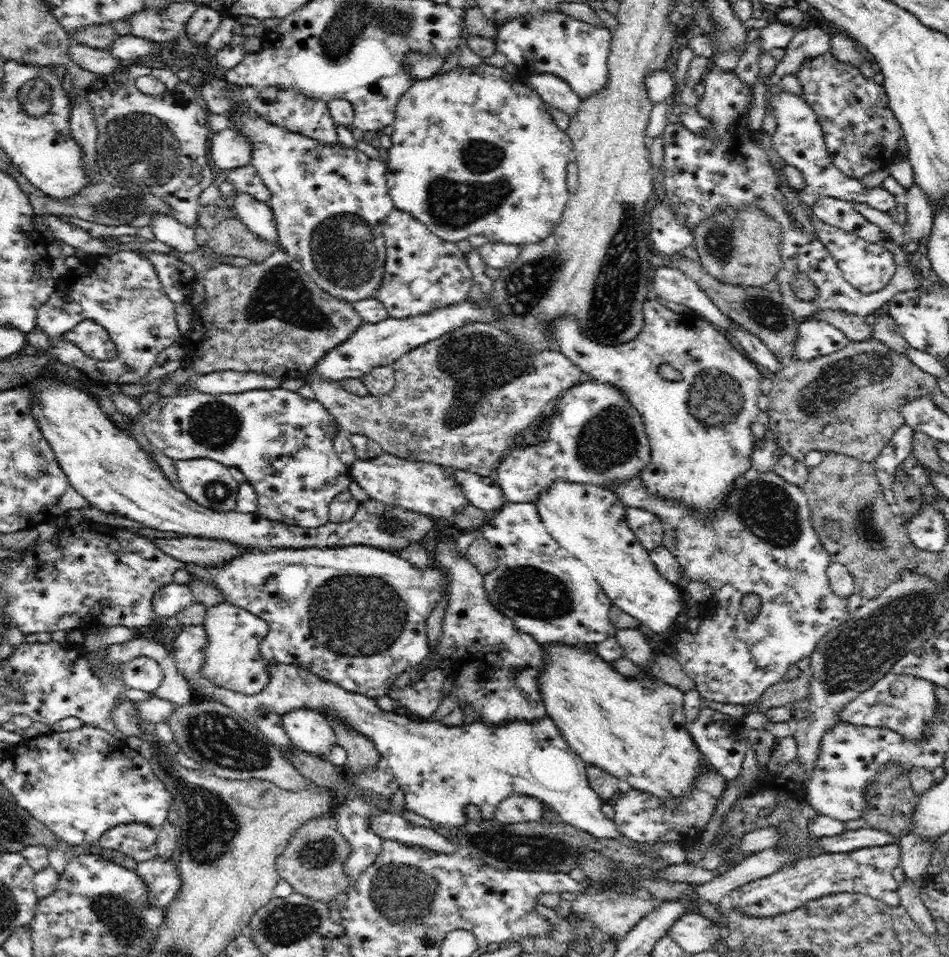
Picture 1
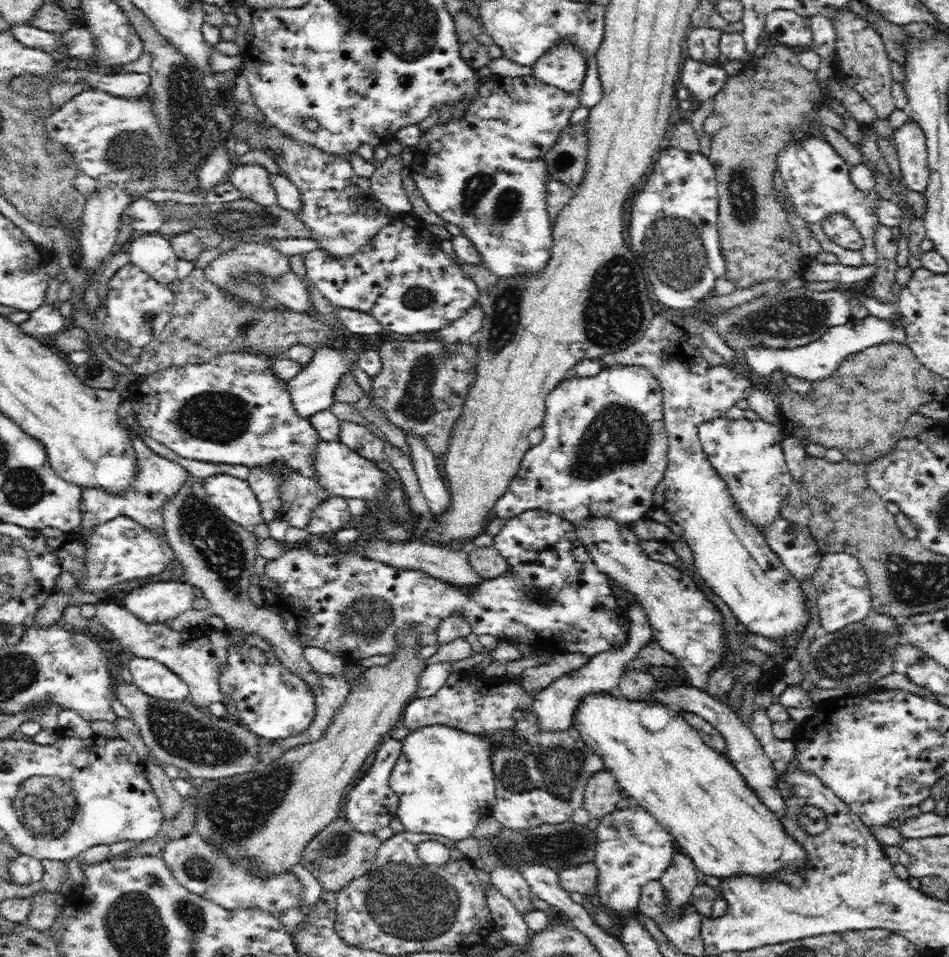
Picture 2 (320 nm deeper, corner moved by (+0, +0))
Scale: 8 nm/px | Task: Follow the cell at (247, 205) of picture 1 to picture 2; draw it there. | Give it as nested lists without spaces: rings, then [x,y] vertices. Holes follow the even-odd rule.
[[[257,161],[255,164],[238,166],[230,175],[229,181],[240,190],[242,198],[266,206],[276,205],[276,191],[270,181],[270,172]]]

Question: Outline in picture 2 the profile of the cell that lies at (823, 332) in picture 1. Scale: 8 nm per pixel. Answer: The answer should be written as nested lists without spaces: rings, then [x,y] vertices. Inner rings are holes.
[[[866,316],[862,319],[856,319],[854,317],[843,325],[830,327],[823,335],[820,336],[818,340],[812,341],[810,344],[800,345],[796,348],[764,348],[763,346],[748,346],[744,348],[746,361],[750,365],[750,369],[756,374],[767,376],[772,375],[773,372],[782,372],[784,375],[791,375],[792,377],[798,377],[803,380],[808,380],[810,383],[816,383],[820,380],[828,379],[832,377],[836,370],[839,370],[840,364],[846,359],[846,356],[863,351],[865,348],[874,346],[876,344],[886,344],[886,342],[896,342],[898,344],[906,343],[906,331],[902,323],[900,323],[900,318],[894,323],[894,321],[887,322],[873,316]]]

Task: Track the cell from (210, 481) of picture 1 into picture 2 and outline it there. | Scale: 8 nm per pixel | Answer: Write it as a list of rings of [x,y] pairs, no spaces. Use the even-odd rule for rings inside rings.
[[[215,474],[202,482],[208,501],[230,520],[250,529],[262,524],[261,505],[247,480],[228,474]]]

